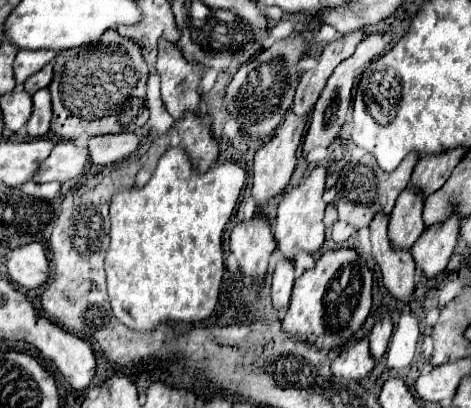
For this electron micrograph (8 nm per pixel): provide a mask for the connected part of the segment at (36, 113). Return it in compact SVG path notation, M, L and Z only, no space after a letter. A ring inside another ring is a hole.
M40 89L32 97L32 115L26 123L26 133L30 137L44 137L50 131L50 117L52 117L52 107L50 107L50 93L48 89Z

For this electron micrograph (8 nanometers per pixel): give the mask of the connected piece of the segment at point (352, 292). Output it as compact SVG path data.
M340 247L318 257L310 271L304 271L292 289L290 307L282 327L300 341L332 349L342 347L362 327L372 307L372 271L354 247Z

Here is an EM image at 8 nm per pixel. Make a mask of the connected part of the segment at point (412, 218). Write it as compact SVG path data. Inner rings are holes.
M414 185L406 187L400 193L396 207L390 213L388 227L388 235L396 249L410 249L416 243L416 239L424 233L426 225L422 221L422 207L424 195Z

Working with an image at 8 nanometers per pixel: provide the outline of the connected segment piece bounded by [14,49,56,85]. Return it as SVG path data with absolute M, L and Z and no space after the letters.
M20 49L18 55L16 55L16 59L14 59L16 83L22 85L30 75L38 73L54 57L56 57L56 51L24 51L24 49Z

